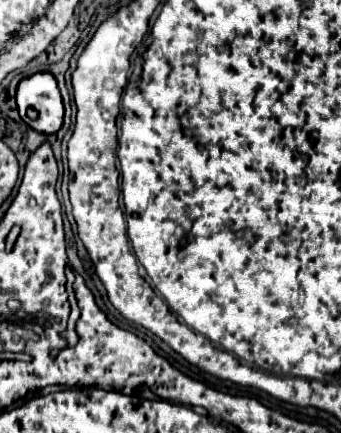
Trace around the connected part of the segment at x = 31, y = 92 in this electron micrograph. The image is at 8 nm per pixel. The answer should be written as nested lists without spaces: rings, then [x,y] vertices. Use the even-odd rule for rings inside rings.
[[[34,73],[20,81],[18,93],[18,111],[20,117],[40,133],[58,133],[64,121],[64,105],[58,91],[58,83],[50,73]],[[32,107],[38,111],[38,119],[30,121],[26,109]]]

